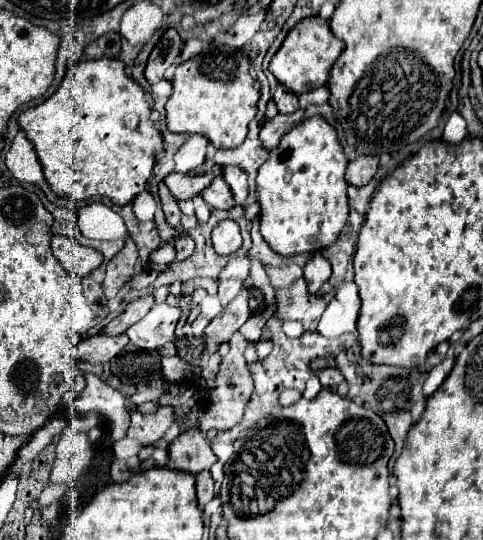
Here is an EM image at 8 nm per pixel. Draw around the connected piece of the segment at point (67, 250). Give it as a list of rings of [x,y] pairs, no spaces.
[[[55,235],[51,239],[51,251],[55,259],[75,277],[85,277],[103,263],[103,255],[95,249],[83,247],[75,239]]]

